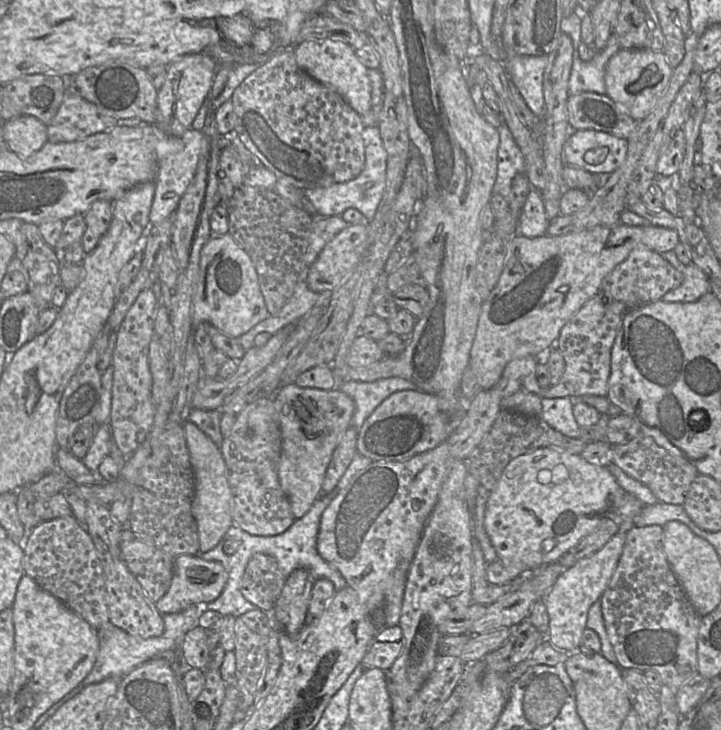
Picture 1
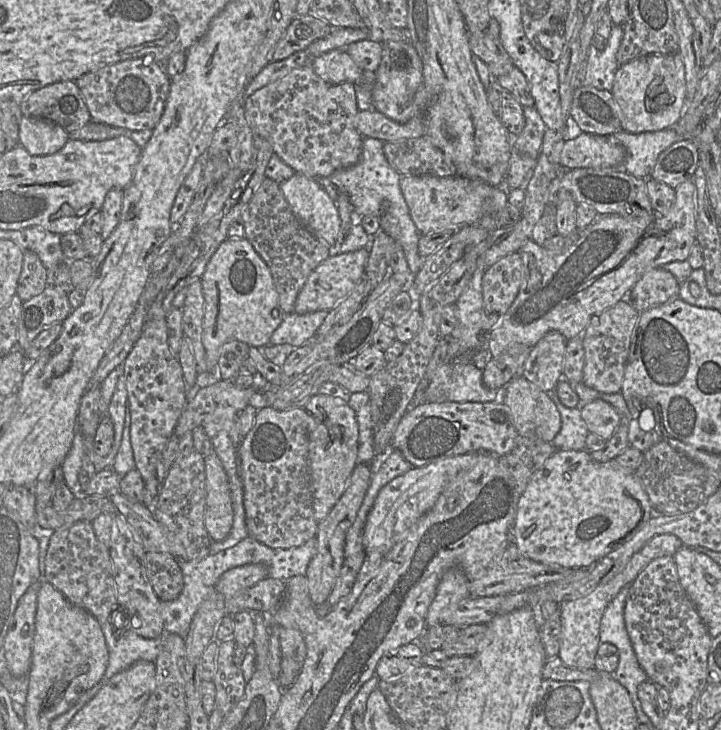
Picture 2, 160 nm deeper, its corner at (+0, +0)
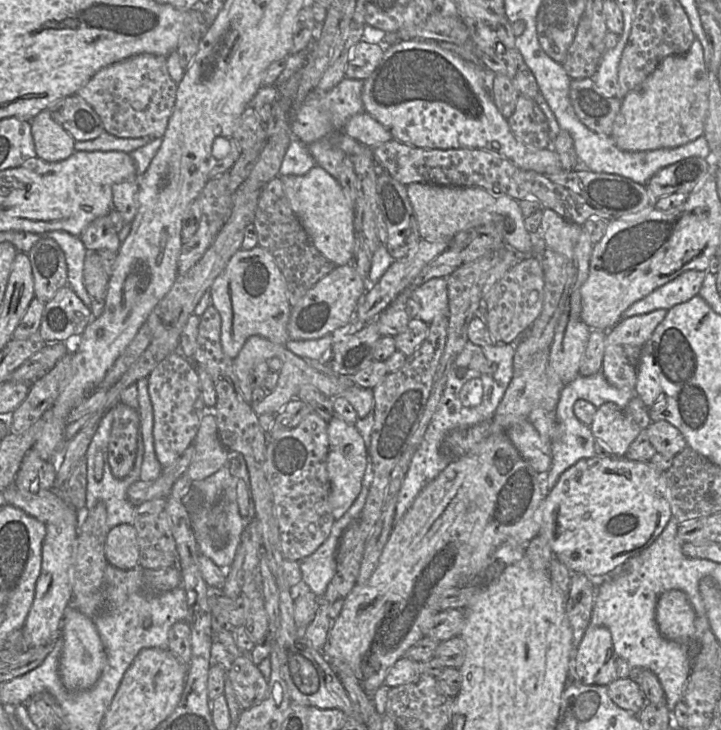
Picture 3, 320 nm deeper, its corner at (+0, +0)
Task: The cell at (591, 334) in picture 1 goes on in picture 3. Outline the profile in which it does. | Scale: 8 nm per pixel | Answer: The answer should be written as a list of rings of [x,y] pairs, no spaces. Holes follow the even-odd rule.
[[[658,309],[647,314],[621,319],[606,332],[605,351],[600,371],[610,385],[618,389],[633,389],[635,387],[642,349],[656,327],[665,318],[666,313],[667,310]]]

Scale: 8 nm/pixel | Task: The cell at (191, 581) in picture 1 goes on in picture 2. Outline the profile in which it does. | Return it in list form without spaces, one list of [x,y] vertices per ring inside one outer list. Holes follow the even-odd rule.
[[[261,564],[235,567],[221,575],[215,590],[225,599],[230,599],[239,591],[252,587],[269,576],[267,567]]]

